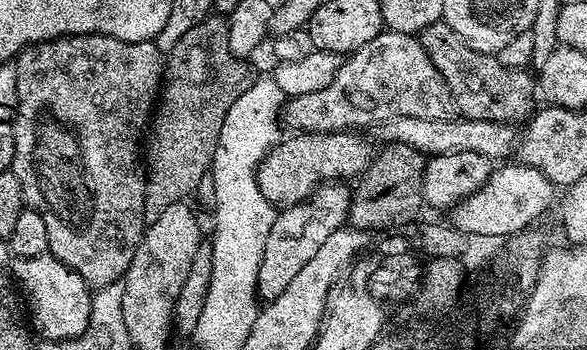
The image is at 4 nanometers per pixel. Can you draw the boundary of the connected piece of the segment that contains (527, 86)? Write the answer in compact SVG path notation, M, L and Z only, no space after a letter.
M444 22L428 25L420 41L428 58L432 58L432 66L440 70L459 117L517 125L535 111L536 80L531 73L529 76L526 68L500 66L497 55L472 50L472 46L463 42L460 34Z

